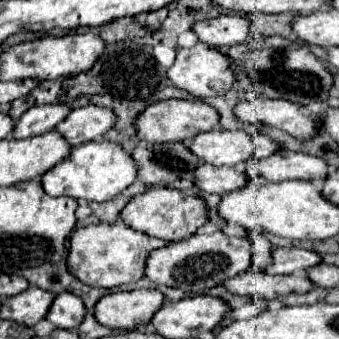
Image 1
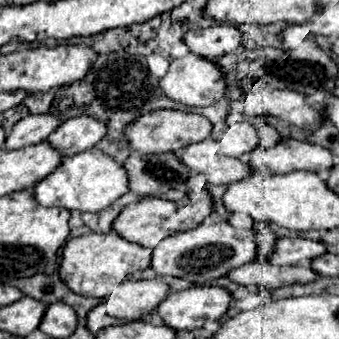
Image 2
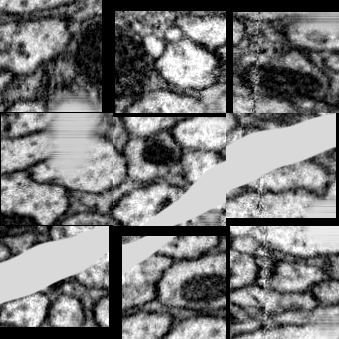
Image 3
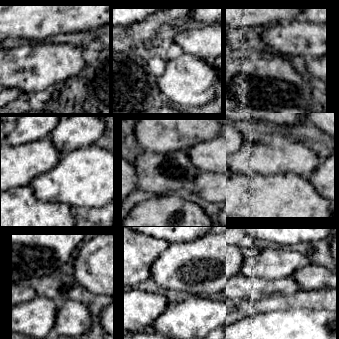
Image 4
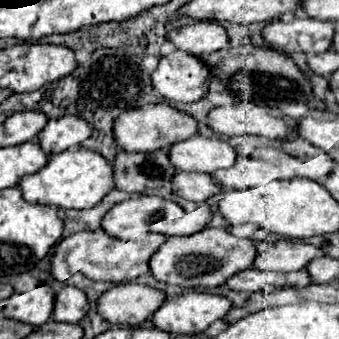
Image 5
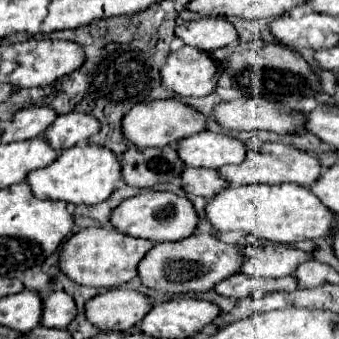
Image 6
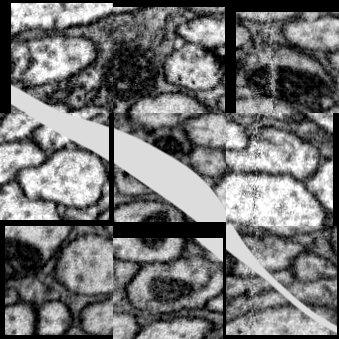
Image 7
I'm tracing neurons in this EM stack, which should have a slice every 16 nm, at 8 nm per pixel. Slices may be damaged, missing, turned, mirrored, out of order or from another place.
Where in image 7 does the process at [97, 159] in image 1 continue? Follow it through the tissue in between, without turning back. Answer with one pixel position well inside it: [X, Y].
[74, 177]

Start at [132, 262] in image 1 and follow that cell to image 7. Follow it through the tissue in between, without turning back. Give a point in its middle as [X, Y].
[99, 266]

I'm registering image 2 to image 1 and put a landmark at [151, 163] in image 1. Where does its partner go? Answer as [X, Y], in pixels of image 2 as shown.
[145, 173]

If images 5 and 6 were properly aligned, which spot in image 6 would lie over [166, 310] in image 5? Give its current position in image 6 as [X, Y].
[156, 315]

